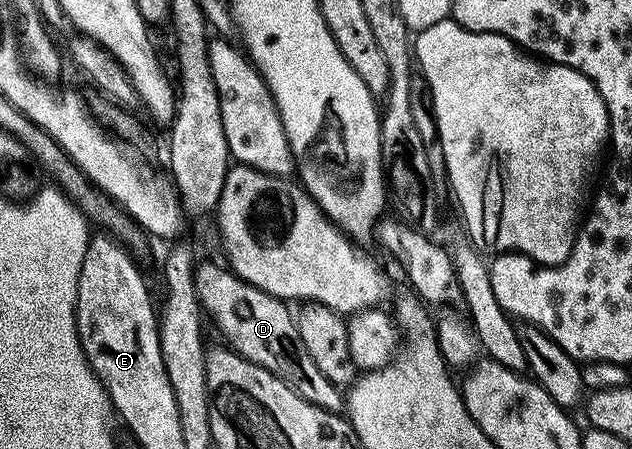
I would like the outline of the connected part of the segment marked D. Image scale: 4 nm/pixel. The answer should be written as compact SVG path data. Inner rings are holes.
M203 260L195 267L195 287L200 306L213 317L218 329L226 337L228 346L241 357L271 371L296 388L301 397L333 413L345 407L342 390L319 371L301 339L296 318L282 299L247 283L226 266Z

